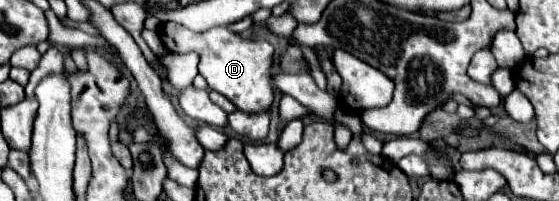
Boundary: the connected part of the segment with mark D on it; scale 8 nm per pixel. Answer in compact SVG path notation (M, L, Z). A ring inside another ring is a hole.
M172 21L162 23L158 27L158 35L162 45L170 53L190 53L190 51L198 53L200 55L198 73L206 79L208 87L228 97L240 111L262 113L274 101L272 79L278 67L274 65L274 47L268 41L244 39L238 33L230 31L228 27L216 27L204 33L194 33Z

